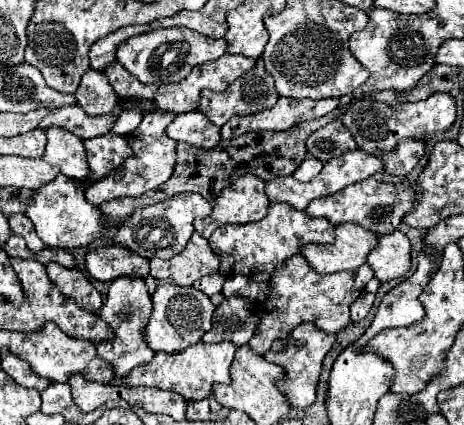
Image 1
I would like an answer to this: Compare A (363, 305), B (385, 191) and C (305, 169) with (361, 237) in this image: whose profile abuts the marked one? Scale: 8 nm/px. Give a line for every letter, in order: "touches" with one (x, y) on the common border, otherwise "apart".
A: apart
B: touches (359, 226)
C: apart

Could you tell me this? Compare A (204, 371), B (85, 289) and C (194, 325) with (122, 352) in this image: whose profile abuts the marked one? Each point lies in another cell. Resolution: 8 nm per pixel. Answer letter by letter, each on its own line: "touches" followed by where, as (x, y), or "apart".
A: touches (136, 366)
B: touches (100, 306)
C: touches (146, 324)

